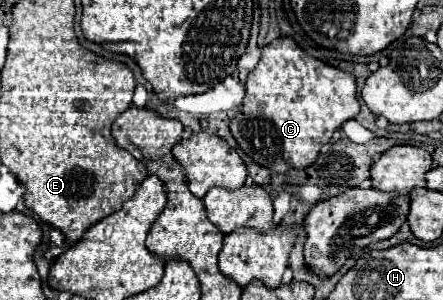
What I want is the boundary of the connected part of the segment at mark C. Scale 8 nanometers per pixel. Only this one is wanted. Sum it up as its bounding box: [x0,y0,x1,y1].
[230,38,360,174]

